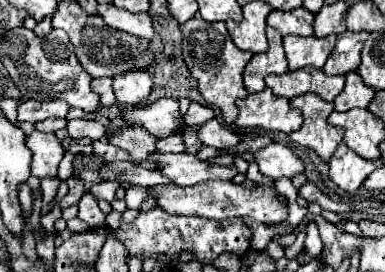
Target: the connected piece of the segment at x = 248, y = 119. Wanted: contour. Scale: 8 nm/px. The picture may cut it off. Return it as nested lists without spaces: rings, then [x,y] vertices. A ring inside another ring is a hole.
[[[268,87],[236,101],[240,115],[236,127],[258,127],[274,133],[294,133],[302,125],[302,113],[290,107],[286,97],[274,95]]]

